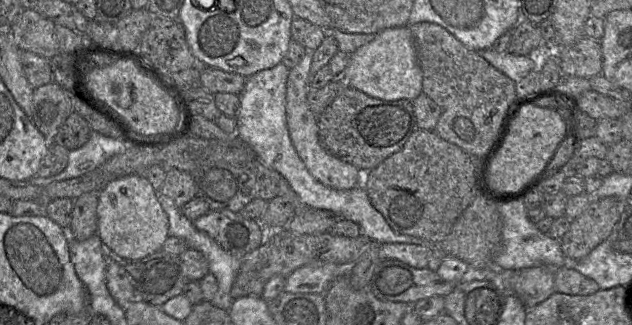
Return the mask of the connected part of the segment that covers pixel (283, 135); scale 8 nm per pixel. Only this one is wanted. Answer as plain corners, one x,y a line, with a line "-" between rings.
280,62
273,68
261,70
246,77
245,85
238,94
241,107
237,117
236,135
239,140
248,144
265,166
274,169
284,177
303,206
329,210
338,214
341,219
351,220
360,226
361,235
379,244
404,243
435,247
430,241
395,232
383,215
374,208
363,185
347,190
337,190
324,185
311,175
293,146
287,127
286,82
289,70

